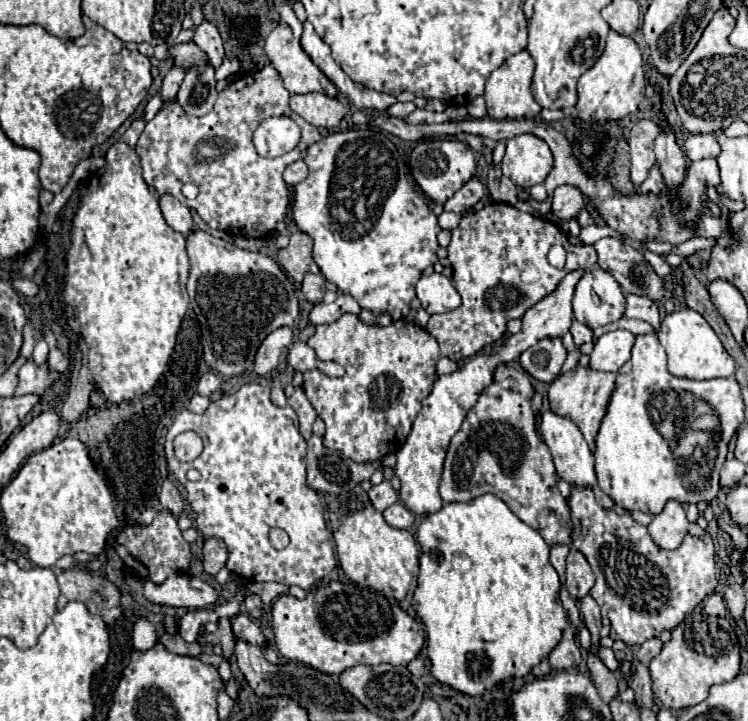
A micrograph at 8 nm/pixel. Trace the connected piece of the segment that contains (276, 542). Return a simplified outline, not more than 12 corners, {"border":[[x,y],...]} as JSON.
{"border":[[280,528],[269,532],[270,543],[277,549],[288,546],[288,534]]}

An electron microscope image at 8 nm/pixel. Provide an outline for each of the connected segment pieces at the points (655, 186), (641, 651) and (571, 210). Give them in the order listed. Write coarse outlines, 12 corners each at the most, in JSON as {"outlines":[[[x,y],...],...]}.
{"outlines":[[[658,166],[650,172],[650,178],[638,186],[638,194],[656,194],[664,188]],[[660,638],[638,648],[634,660],[648,664],[660,650]],[[558,186],[552,214],[576,218],[584,200],[576,186]]]}

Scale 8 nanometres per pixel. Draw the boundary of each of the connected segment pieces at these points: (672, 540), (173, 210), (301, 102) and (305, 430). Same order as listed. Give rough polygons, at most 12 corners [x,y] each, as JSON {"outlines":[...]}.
{"outlines":[[[670,500],[648,526],[652,540],[676,550],[688,534],[684,506]],[[172,194],[160,208],[170,228],[184,236],[194,228],[190,210]],[[324,92],[290,98],[308,124],[336,128],[348,106]],[[302,388],[290,396],[288,404],[300,420],[304,440],[312,436],[316,412]]]}

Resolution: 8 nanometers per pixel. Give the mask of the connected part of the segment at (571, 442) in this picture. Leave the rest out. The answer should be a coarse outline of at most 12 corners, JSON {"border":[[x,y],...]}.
{"border":[[544,412],[540,434],[558,478],[594,488],[594,456],[578,426]]}

